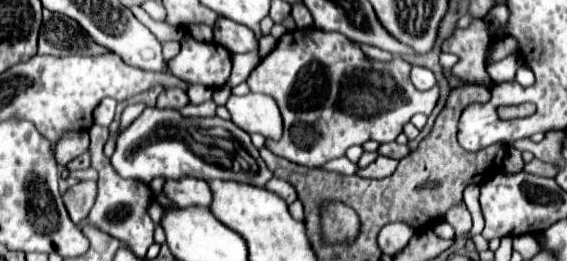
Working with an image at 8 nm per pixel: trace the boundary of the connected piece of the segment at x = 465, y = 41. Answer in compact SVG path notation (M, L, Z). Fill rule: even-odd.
M481 19L473 21L467 29L457 29L453 37L443 43L443 51L459 55L459 63L451 69L455 77L467 83L481 81L481 85L487 83L487 87L491 87L493 81L485 69L487 45L489 45L489 35Z

